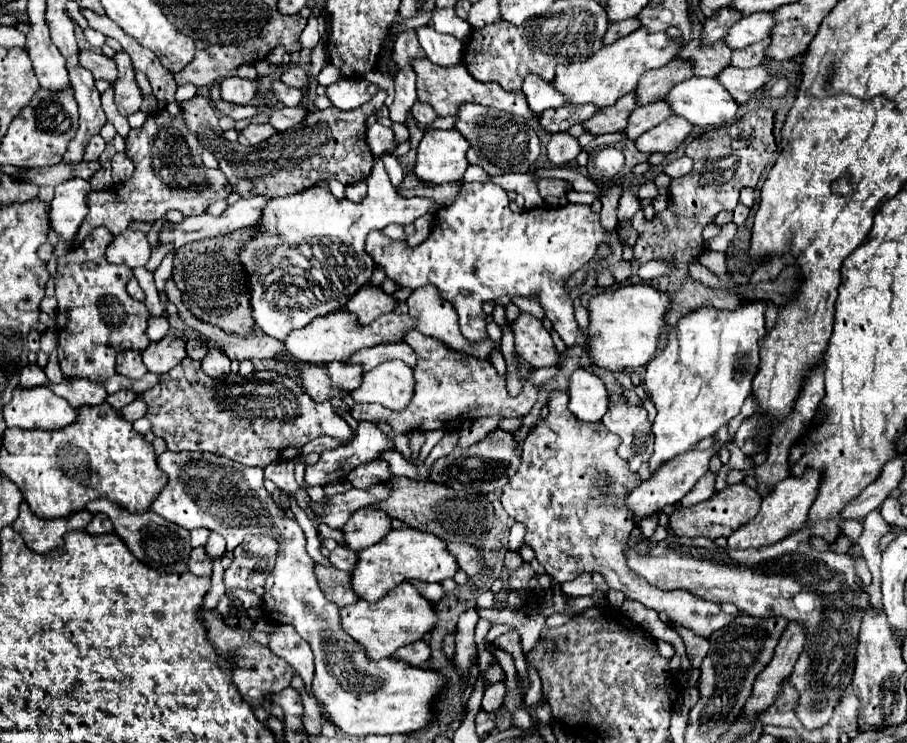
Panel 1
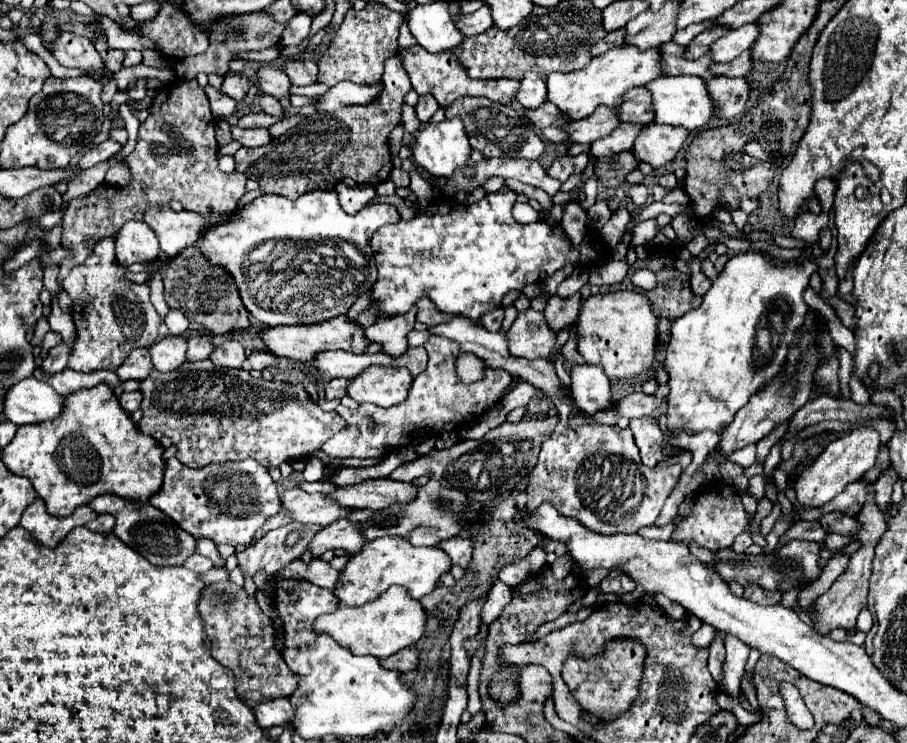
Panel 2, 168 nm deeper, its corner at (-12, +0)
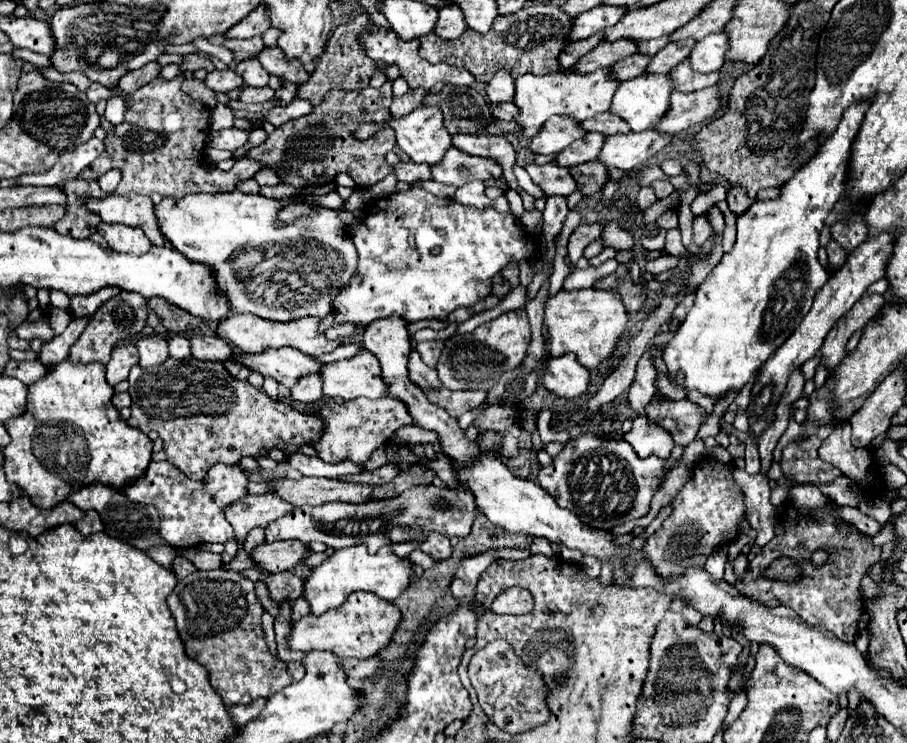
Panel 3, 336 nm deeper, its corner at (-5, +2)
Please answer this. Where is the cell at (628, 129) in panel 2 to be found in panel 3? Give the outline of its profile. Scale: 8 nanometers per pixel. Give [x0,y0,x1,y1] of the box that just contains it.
[556,132,606,168]

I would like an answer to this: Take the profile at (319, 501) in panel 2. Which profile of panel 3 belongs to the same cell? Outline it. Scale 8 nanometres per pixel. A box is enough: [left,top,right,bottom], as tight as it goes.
[224,492,294,548]

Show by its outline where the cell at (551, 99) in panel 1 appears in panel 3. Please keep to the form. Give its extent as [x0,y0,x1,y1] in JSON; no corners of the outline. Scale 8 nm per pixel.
[486,70,514,104]

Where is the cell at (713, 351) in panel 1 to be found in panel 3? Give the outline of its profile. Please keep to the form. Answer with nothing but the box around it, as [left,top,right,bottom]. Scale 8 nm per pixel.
[664,100,868,400]

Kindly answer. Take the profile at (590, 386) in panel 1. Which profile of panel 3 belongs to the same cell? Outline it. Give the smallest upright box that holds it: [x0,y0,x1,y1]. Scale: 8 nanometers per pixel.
[542,356,588,398]

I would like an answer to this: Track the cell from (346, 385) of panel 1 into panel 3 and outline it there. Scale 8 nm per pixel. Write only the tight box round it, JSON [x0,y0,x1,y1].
[290,374,324,404]

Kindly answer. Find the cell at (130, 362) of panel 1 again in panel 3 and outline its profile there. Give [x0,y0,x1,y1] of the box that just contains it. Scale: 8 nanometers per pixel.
[106,344,138,386]

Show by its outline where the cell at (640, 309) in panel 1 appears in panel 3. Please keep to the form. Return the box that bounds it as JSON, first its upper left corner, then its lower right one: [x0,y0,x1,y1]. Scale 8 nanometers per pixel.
[544,288,628,370]

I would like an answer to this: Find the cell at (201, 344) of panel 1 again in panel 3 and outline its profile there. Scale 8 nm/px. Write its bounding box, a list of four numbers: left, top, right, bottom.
[170,336,190,358]

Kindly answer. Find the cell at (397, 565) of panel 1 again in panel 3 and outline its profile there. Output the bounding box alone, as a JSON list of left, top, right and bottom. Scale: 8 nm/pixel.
[302,544,412,616]

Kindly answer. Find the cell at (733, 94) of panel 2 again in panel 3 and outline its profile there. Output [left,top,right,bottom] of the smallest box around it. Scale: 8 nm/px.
[654,86,720,136]

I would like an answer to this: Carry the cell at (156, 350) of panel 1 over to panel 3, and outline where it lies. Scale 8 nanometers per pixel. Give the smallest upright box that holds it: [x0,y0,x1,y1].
[136,336,168,366]

